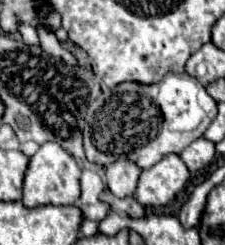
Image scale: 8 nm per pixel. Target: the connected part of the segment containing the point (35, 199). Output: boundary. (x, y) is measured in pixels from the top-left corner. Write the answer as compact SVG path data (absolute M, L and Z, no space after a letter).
M45 142L29 160L29 168L23 184L23 204L27 208L37 208L45 204L71 206L79 200L79 192L81 192L79 178L81 178L81 168L75 162L75 158L69 152L65 152L57 142Z

